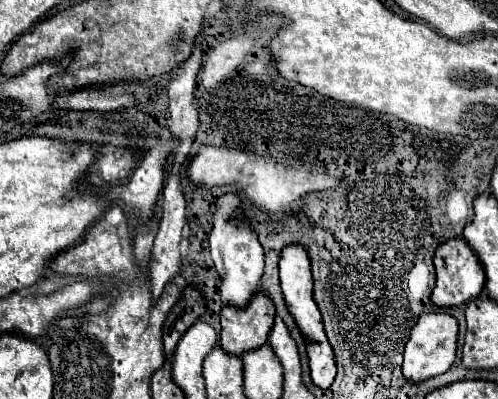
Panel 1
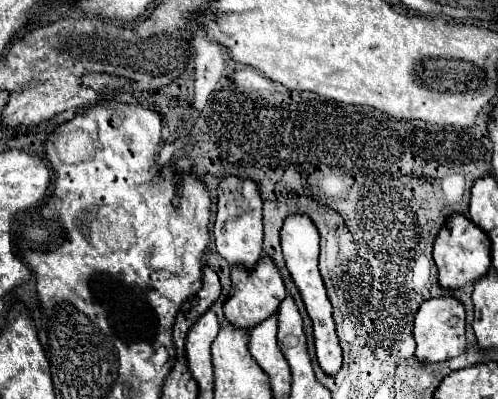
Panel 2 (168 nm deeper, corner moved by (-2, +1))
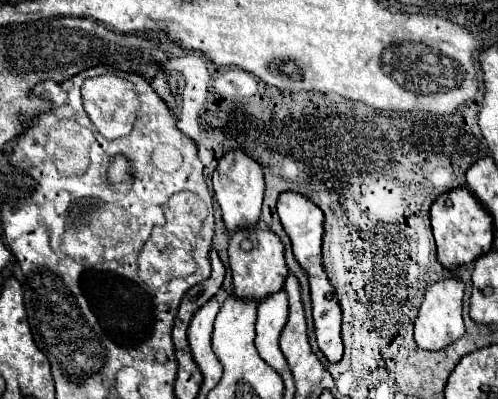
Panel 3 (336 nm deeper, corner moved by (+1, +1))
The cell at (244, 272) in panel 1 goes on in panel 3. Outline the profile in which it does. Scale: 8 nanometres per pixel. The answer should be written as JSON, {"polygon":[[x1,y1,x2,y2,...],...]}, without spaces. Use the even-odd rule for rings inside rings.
{"polygon":[[226,151,218,161,212,181,214,181,214,195,222,207,222,217,230,233,242,227,254,227,260,221,264,173,262,173,262,167,250,155,246,155,244,151]]}

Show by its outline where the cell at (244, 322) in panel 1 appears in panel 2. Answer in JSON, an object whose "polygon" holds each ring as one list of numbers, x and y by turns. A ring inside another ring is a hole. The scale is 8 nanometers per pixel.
{"polygon":[[263,257,261,263,255,265,255,271,243,271,243,267,231,267,231,281,233,281,231,295,223,305,223,313,233,327,251,329,251,327,259,325,273,313,277,313,281,301,287,295,283,279,281,279,275,263,269,257]]}

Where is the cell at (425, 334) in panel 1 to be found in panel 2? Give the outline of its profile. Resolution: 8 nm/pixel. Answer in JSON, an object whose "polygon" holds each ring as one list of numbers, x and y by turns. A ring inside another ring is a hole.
{"polygon":[[437,297,431,301,421,303,417,315,415,315,415,327,413,337,417,343,415,357,419,363,439,363,449,361,465,351,465,309,463,305,453,297],[457,317,457,325,449,327,449,319]]}

